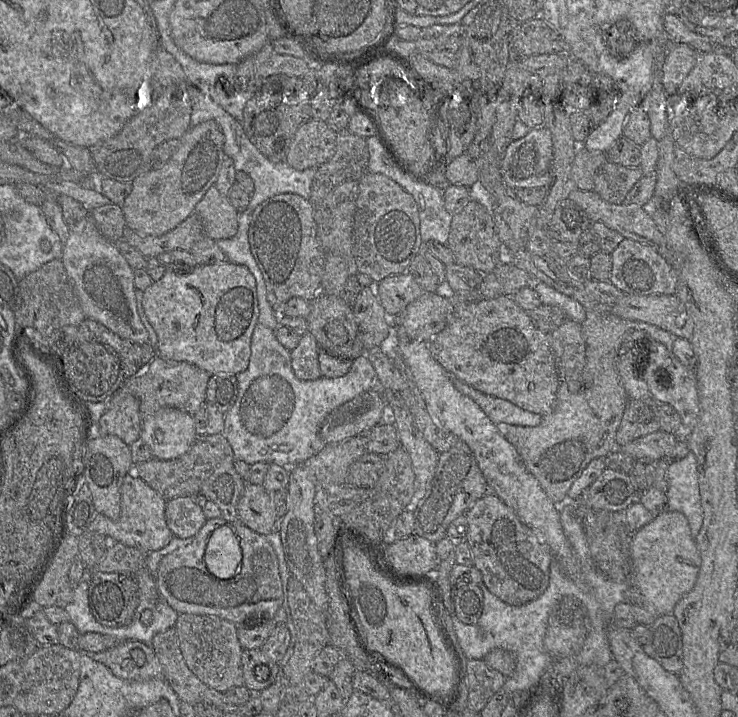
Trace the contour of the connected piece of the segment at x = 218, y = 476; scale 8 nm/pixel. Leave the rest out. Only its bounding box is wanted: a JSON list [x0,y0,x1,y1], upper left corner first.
[133,435,245,522]

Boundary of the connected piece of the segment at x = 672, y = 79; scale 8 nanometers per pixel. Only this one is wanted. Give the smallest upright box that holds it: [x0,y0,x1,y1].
[661,44,698,96]

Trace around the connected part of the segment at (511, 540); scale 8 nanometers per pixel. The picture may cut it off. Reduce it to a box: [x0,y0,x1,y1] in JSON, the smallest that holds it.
[466,492,552,605]

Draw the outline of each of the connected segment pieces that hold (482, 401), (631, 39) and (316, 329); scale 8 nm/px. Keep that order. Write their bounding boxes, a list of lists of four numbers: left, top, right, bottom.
[[452,377,542,427],[601,19,638,59],[306,292,364,360]]

